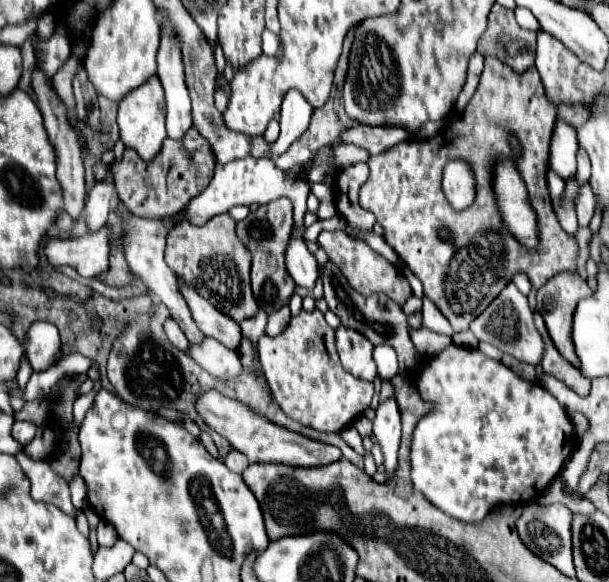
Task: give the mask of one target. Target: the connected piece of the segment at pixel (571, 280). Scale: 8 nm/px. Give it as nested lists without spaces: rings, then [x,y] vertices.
[[[558,273],[556,277],[550,277],[538,291],[536,291],[536,311],[544,317],[546,329],[558,349],[558,353],[570,361],[572,365],[578,363],[574,347],[572,347],[572,339],[570,339],[570,327],[572,327],[572,313],[576,309],[576,303],[584,297],[588,297],[592,293],[592,289],[586,285],[584,279],[580,279],[576,273]]]

